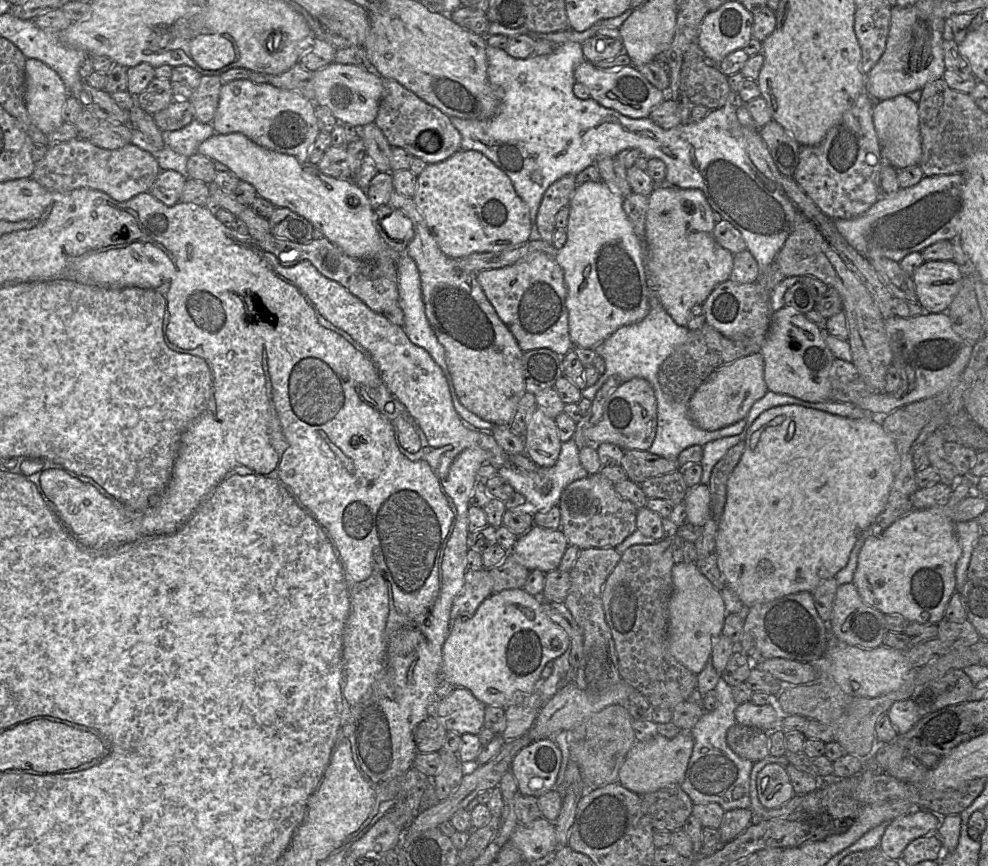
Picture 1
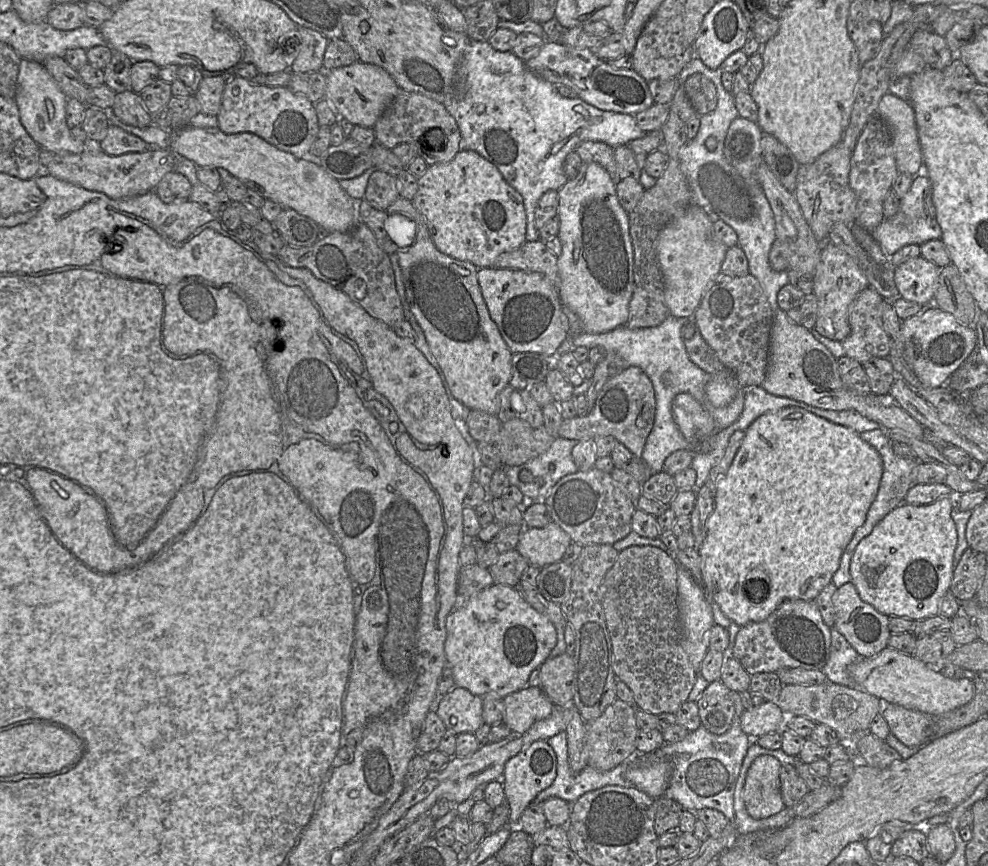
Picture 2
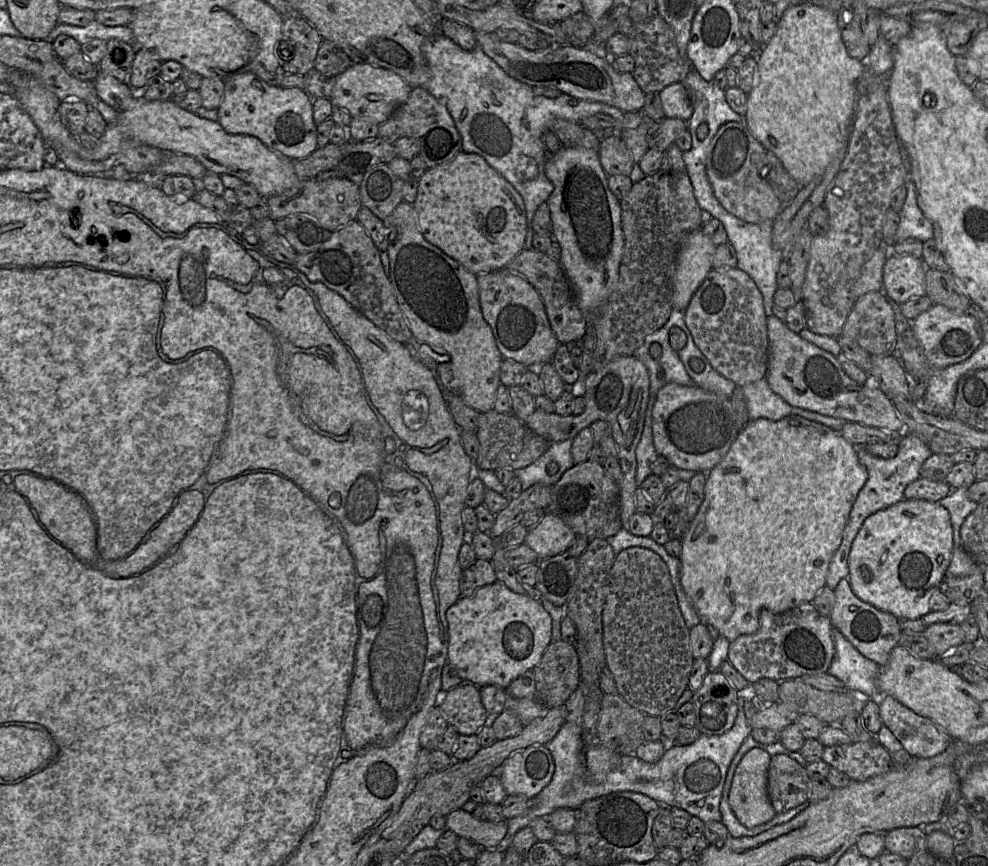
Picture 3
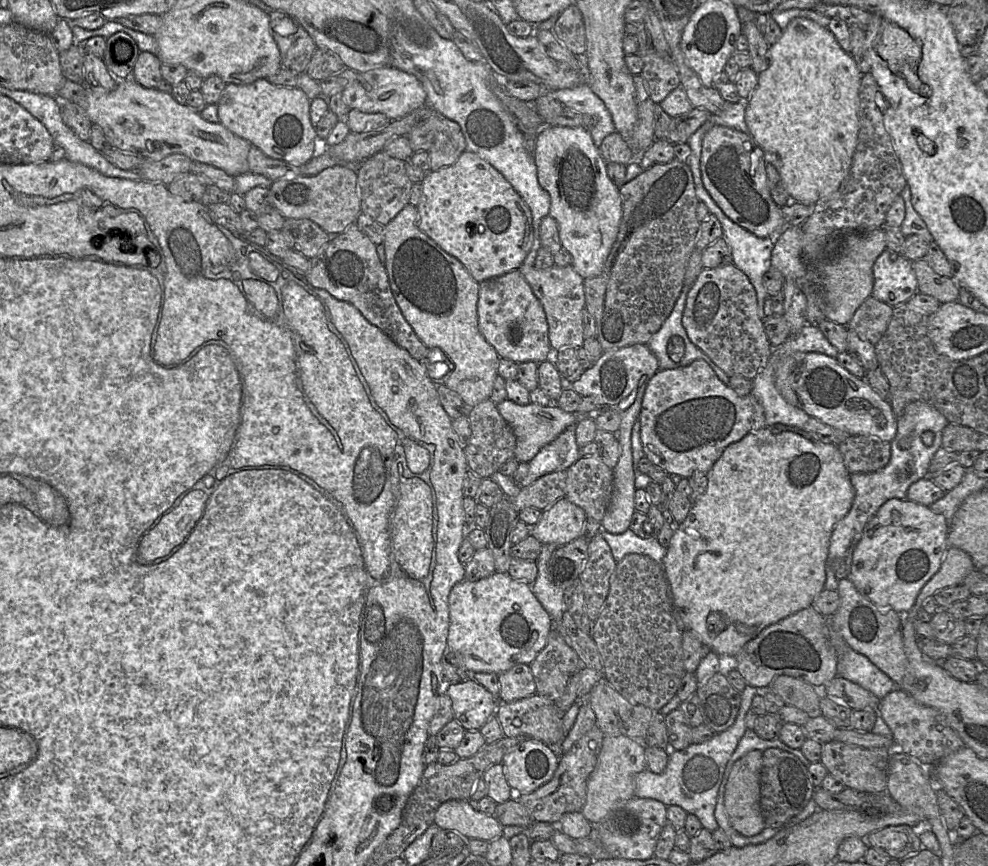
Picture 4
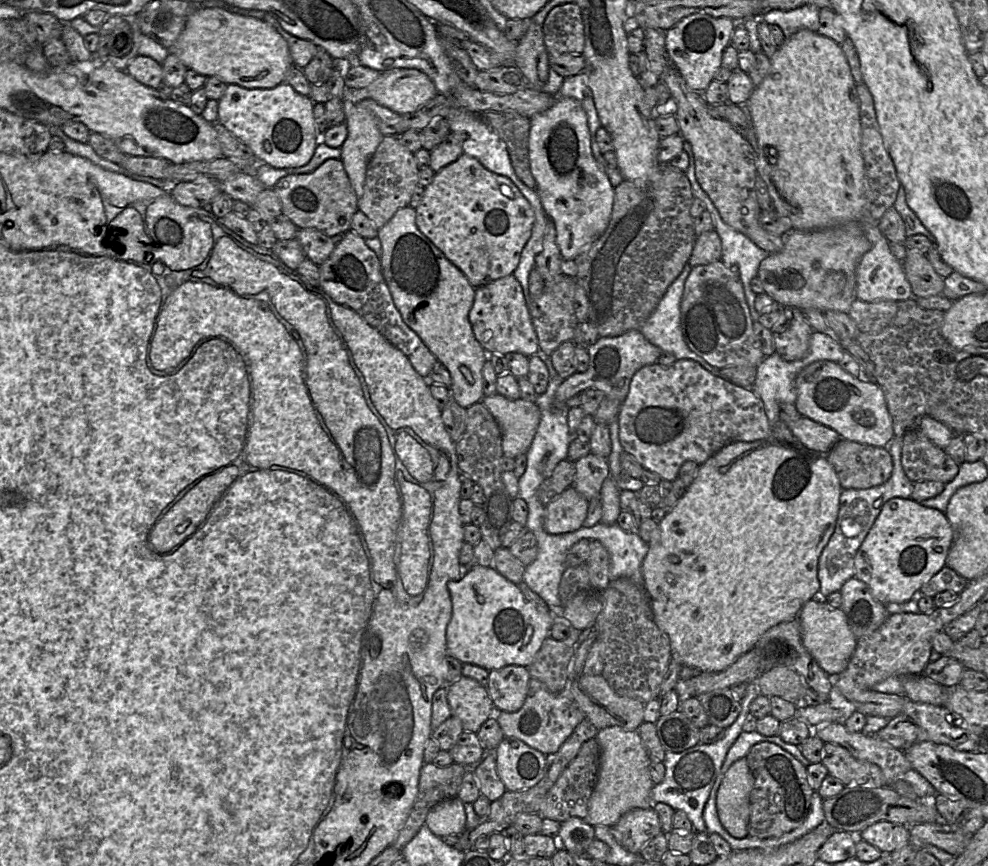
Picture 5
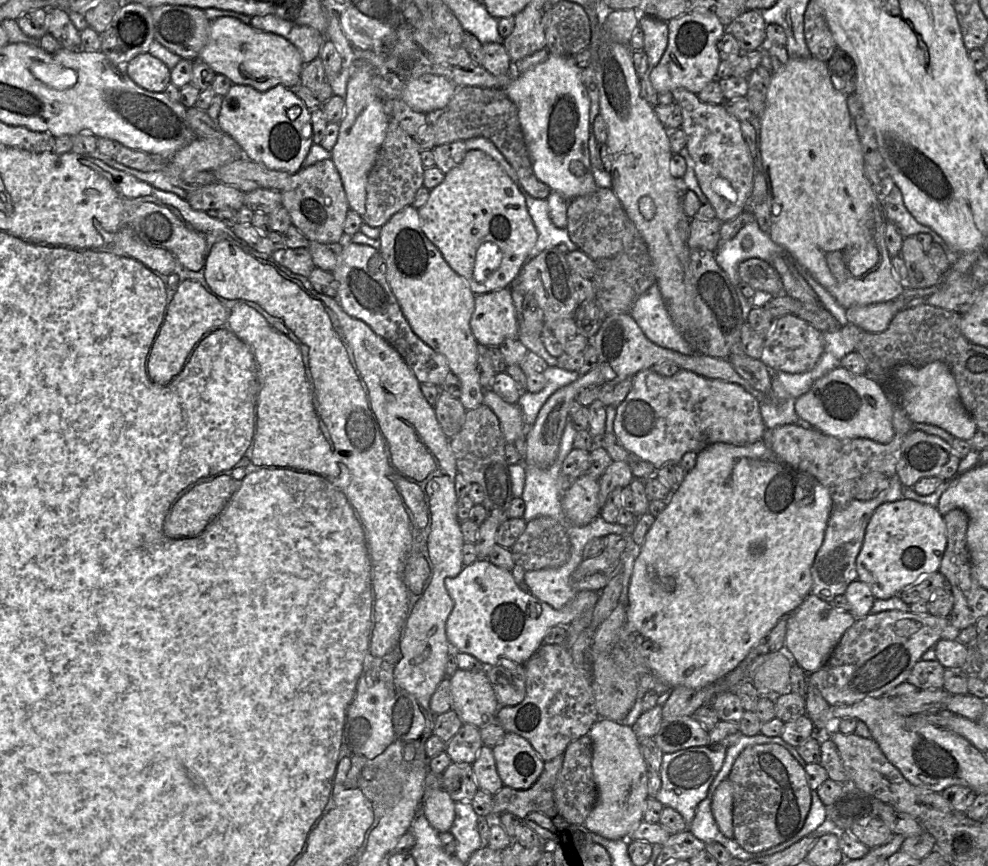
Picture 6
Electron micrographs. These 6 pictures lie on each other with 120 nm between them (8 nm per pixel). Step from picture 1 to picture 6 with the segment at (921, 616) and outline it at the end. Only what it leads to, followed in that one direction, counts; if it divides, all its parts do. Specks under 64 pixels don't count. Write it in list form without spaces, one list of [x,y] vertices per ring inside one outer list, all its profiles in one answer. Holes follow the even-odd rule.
[[[904,497],[884,502],[867,524],[855,561],[857,579],[869,586],[874,598],[889,599],[924,574],[938,571],[946,544],[945,522],[936,507]]]

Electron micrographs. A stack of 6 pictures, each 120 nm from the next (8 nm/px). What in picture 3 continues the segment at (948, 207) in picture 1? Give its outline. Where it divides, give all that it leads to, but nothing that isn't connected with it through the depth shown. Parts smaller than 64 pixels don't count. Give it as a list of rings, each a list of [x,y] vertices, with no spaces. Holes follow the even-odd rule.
[[[908,178],[904,184],[907,188],[907,196],[900,211],[900,223],[895,235],[896,244],[908,238],[915,238],[922,242],[933,239],[933,224],[918,206],[917,188],[914,181]]]

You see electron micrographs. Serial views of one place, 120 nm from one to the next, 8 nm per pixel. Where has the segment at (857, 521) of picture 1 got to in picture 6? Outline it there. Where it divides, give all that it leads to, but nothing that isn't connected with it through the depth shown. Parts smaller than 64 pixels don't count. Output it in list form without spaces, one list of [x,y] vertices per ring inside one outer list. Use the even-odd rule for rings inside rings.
[[[763,440],[748,445],[715,443],[698,452],[694,468],[687,472],[684,481],[672,491],[665,509],[655,518],[647,532],[629,584],[627,624],[630,631],[640,633],[653,643],[653,652],[649,656],[651,673],[670,688],[685,686],[699,689],[735,669],[753,648],[766,640],[783,616],[793,613],[803,599],[811,594],[811,569],[832,510],[833,502],[828,489],[810,474],[791,468]]]

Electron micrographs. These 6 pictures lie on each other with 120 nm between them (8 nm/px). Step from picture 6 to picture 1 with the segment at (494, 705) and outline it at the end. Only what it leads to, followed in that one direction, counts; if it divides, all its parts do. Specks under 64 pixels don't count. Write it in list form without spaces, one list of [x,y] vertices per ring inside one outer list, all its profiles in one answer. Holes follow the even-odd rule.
[[[455,687],[450,695],[435,700],[435,715],[447,731],[478,735],[484,728],[486,705],[470,690]]]

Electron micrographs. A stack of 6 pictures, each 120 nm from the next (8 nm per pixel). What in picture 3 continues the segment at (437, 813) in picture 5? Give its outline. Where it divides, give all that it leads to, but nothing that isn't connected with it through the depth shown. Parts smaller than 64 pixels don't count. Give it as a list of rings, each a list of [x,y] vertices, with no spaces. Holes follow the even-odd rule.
[[[462,808],[446,816],[445,827],[458,837],[465,837],[476,842],[482,849],[503,847],[508,841],[507,820],[497,823],[481,821]]]

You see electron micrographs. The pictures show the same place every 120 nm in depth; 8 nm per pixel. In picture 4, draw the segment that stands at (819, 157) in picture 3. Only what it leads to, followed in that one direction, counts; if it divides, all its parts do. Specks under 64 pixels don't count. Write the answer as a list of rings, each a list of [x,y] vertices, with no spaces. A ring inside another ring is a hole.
[[[792,19],[780,40],[769,47],[768,67],[758,74],[757,87],[746,101],[745,121],[749,135],[763,151],[766,162],[776,167],[792,201],[815,205],[837,190],[847,176],[857,145],[858,93],[863,75],[828,27],[811,19]]]

